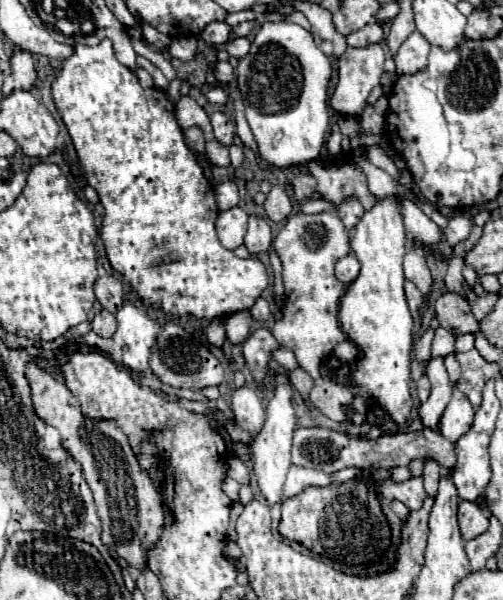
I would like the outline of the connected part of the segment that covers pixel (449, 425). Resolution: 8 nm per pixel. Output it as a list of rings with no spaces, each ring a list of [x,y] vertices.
[[[454,390],[454,396],[440,420],[440,434],[446,440],[456,442],[470,430],[472,422],[474,422],[474,410],[470,406],[470,400],[460,390]]]

